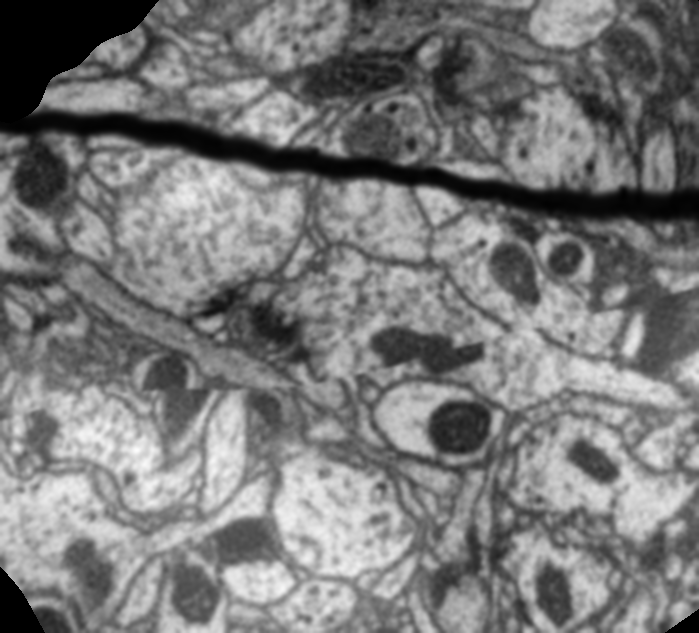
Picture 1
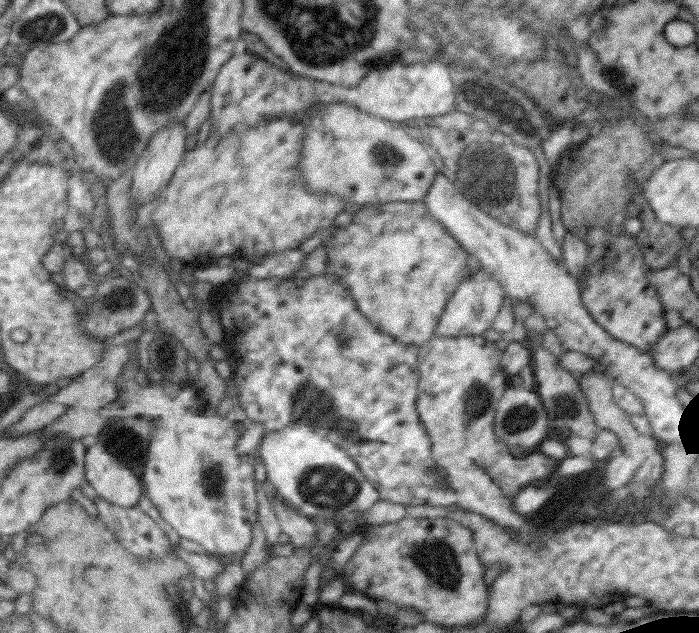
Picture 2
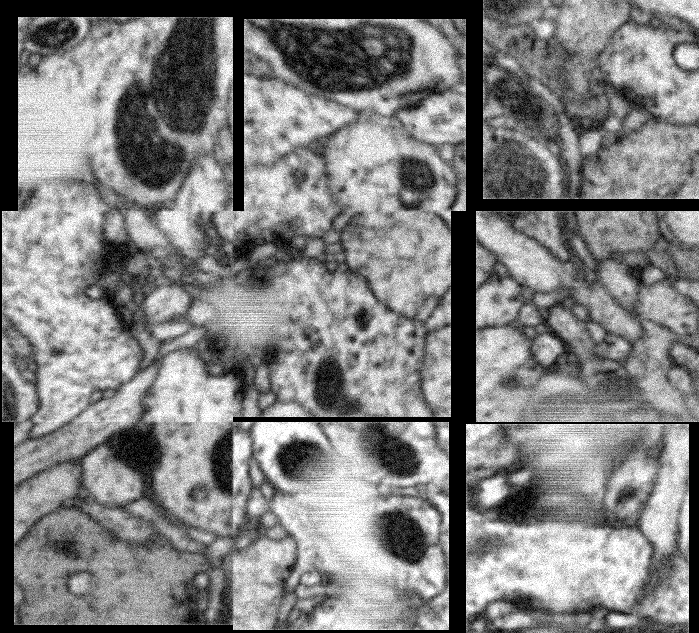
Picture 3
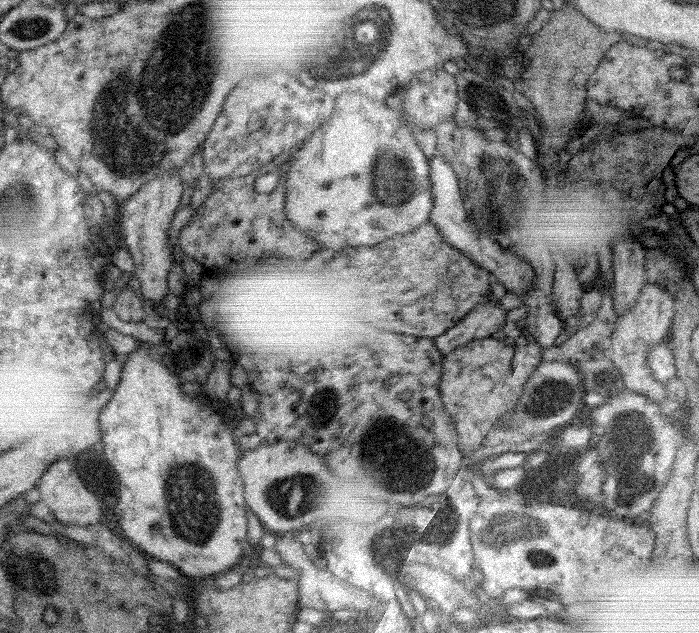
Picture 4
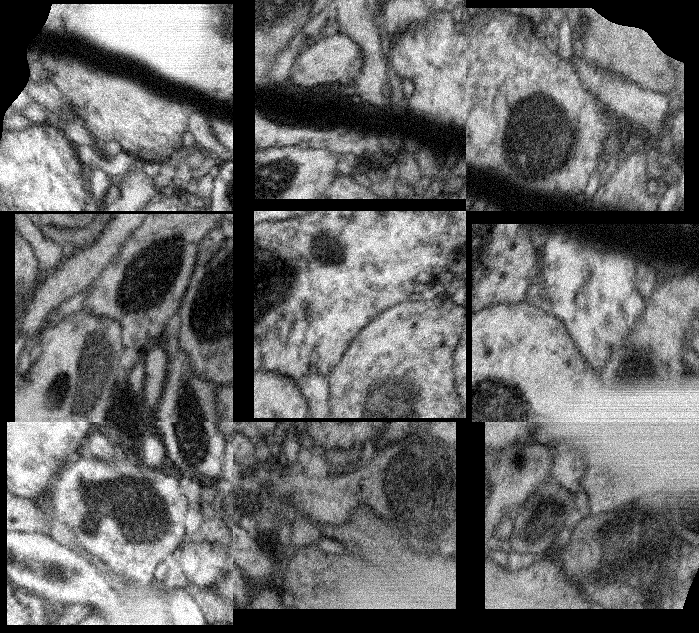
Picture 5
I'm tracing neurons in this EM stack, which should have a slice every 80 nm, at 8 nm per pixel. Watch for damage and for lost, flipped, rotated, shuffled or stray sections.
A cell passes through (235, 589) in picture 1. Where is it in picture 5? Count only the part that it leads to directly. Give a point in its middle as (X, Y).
(332, 60)

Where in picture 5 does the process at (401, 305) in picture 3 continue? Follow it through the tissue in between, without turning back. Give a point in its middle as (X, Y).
(389, 379)

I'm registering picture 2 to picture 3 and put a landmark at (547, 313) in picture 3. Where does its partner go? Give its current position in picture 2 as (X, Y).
(517, 318)

